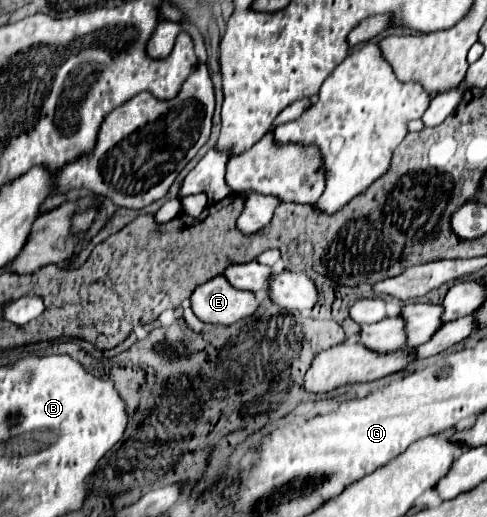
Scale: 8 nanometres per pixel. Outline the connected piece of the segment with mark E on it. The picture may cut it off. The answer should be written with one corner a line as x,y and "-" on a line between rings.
224,276
198,286
190,296
194,314
216,326
230,326
246,316
252,316
258,308
258,300
252,292
234,288

